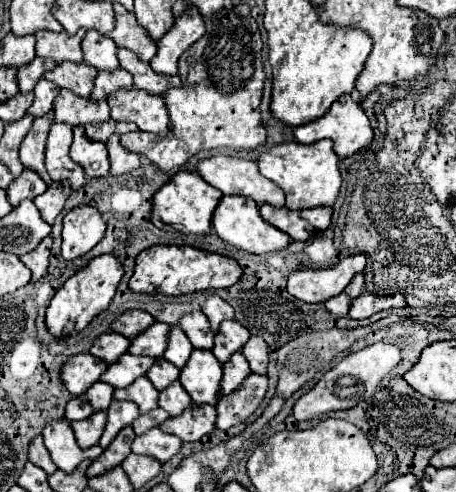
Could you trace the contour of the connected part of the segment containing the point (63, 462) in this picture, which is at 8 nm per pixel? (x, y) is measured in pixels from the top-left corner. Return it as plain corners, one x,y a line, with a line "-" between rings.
54,421
44,427
42,431
44,445
52,455
52,461
62,469
64,473
72,473
84,459
96,459
98,453
104,449
100,445
94,445
90,449
80,449
76,443
76,437
66,421

